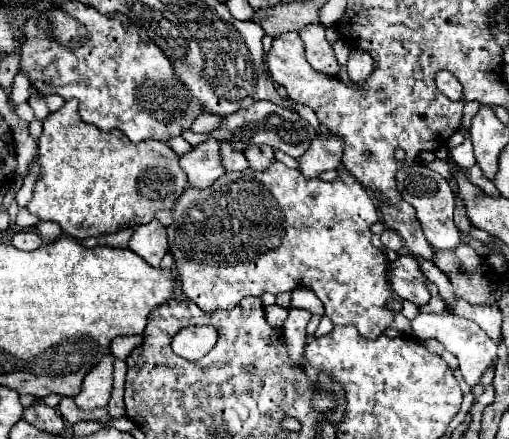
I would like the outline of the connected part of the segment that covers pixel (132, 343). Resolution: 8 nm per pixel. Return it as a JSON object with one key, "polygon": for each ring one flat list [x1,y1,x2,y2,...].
{"polygon":[[134,334,134,336,118,336,112,340,110,348,112,348,112,354,120,360,126,360,126,356,138,346,144,342,144,336,142,334]]}

